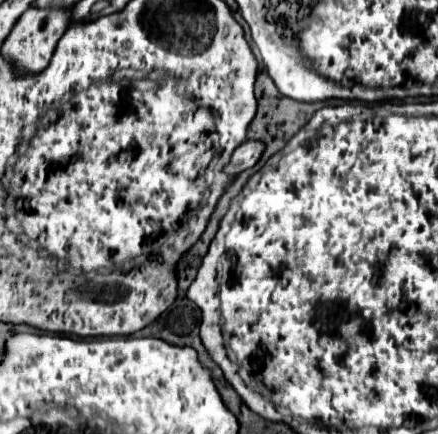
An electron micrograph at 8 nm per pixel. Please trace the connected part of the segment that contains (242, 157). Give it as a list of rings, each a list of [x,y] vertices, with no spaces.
[[[247,140],[247,142],[243,142],[243,144],[233,152],[233,158],[231,158],[231,162],[225,166],[225,172],[237,176],[237,174],[241,174],[243,170],[255,166],[257,160],[261,158],[263,150],[265,150],[265,144],[263,144],[263,142],[257,142],[257,140]]]

